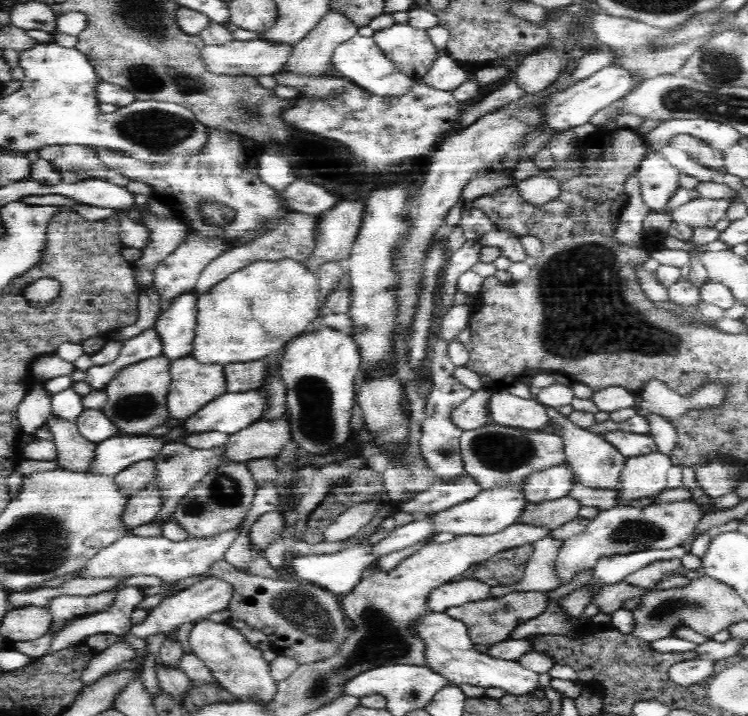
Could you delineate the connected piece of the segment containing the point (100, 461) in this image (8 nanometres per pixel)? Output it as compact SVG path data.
M116 434L116 436L98 443L96 464L92 468L92 473L115 476L120 470L124 470L126 466L134 462L139 462L146 458L155 459L168 442L170 440L165 435Z

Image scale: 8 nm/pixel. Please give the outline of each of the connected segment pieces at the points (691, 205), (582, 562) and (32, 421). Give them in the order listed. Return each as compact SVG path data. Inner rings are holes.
M698 197L670 211L673 222L683 222L688 226L714 227L718 220L726 217L731 200L710 200Z
M664 501L650 506L618 506L601 510L584 532L573 536L564 543L559 559L558 571L562 579L568 583L576 571L594 568L596 558L602 554L626 554L626 552L640 552L648 548L672 548L686 542L706 512L698 502Z
M36 383L16 406L17 419L26 433L35 433L42 424L50 420L51 398L40 383Z

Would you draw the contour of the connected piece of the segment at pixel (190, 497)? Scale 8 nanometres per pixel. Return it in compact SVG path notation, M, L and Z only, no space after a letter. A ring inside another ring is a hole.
M226 460L220 467L208 472L198 485L192 486L189 492L177 501L172 517L189 533L189 537L204 538L204 536L214 536L218 532L236 528L244 520L257 494L257 488L258 481L256 481L254 473L250 471L248 462Z

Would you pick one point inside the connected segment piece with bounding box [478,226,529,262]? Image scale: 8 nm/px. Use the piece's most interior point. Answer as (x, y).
(507, 240)

